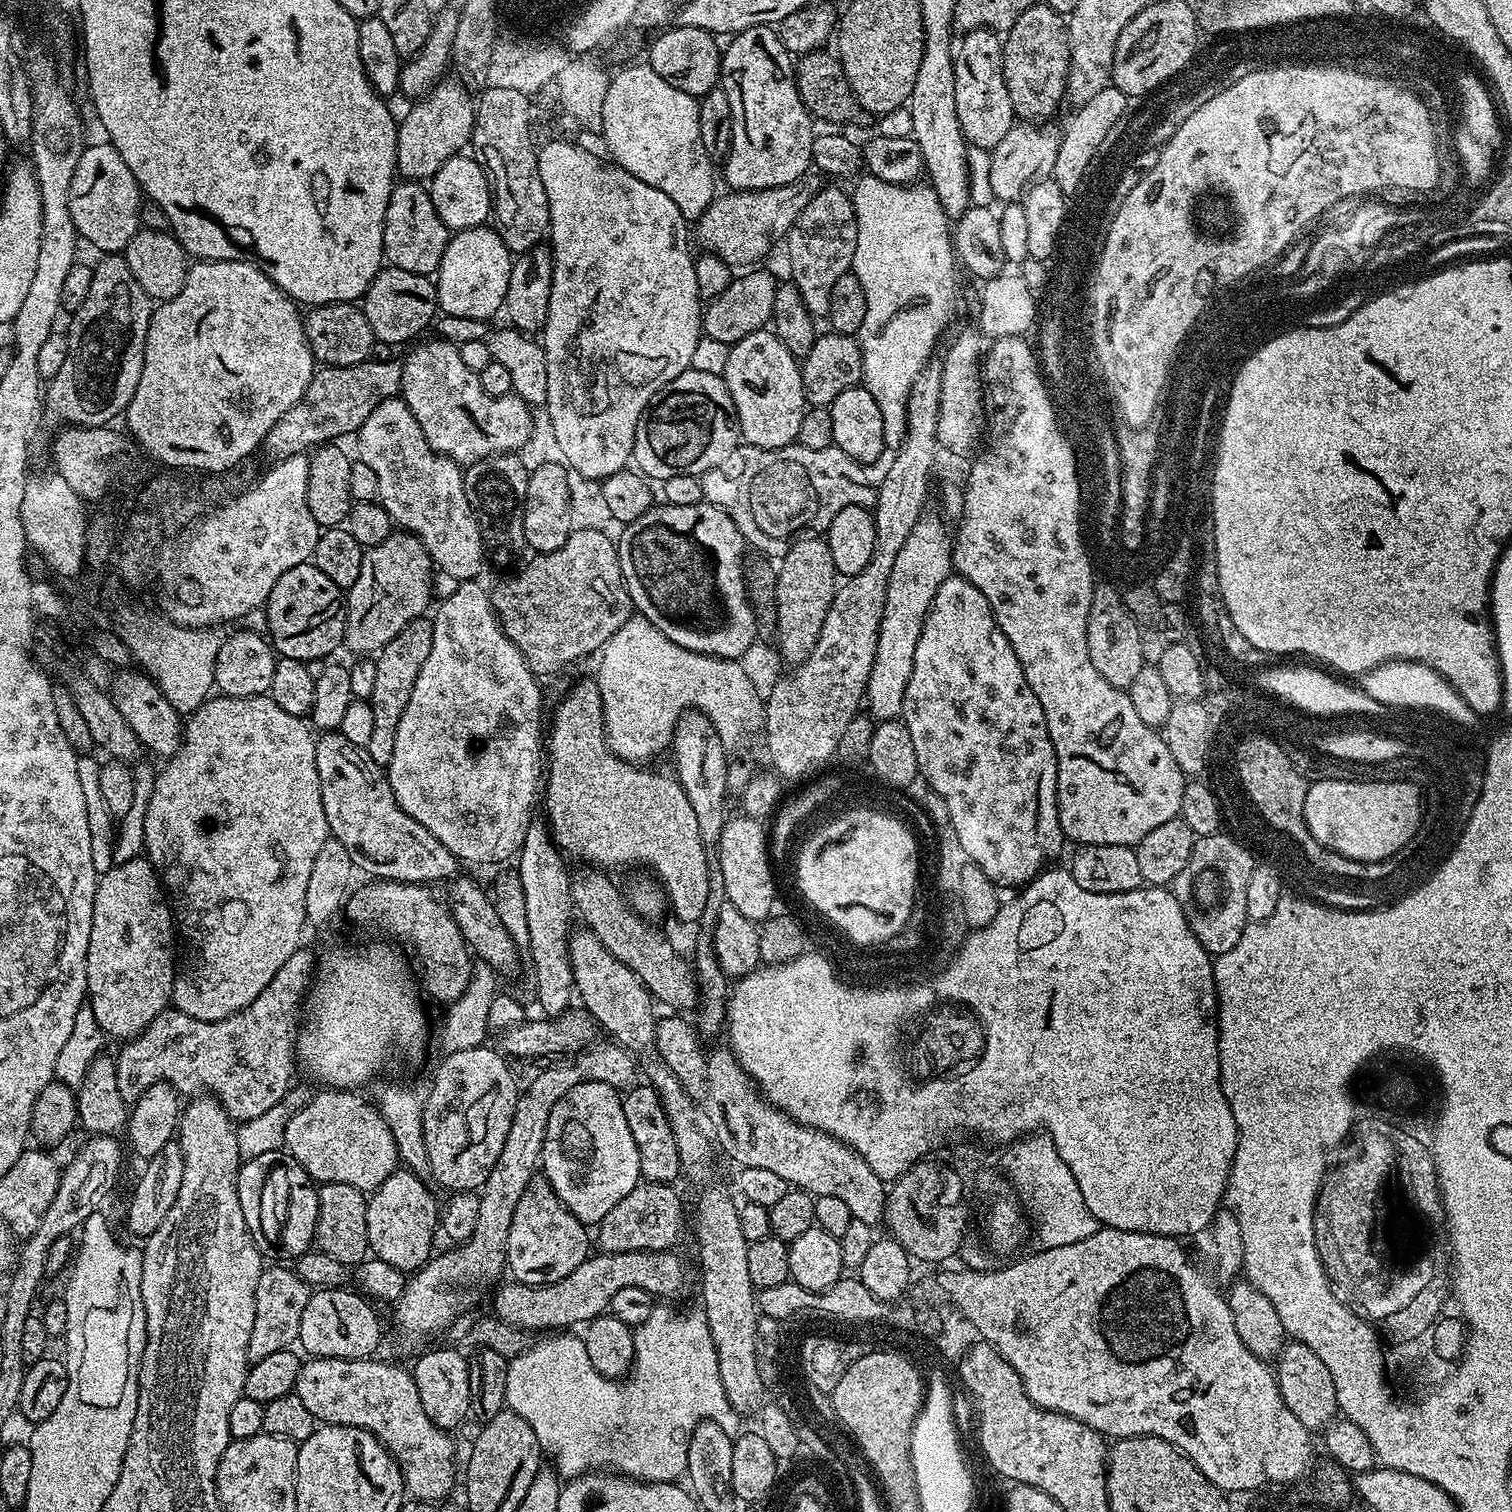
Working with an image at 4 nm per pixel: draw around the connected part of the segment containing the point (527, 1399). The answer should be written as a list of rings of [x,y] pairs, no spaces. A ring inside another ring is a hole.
[[[660,1306],[653,1307],[652,1313],[646,1322],[634,1328],[632,1341],[636,1359],[631,1369],[630,1378],[616,1379],[603,1376],[594,1366],[590,1366],[590,1354],[586,1354],[583,1339],[576,1334],[548,1334],[533,1343],[524,1352],[509,1359],[506,1370],[506,1398],[504,1399],[507,1411],[518,1414],[530,1422],[530,1430],[538,1438],[541,1449],[553,1456],[554,1467],[561,1477],[571,1478],[583,1476],[593,1470],[611,1470],[622,1476],[631,1476],[634,1480],[643,1480],[650,1484],[666,1484],[676,1482],[685,1475],[687,1470],[687,1446],[690,1442],[691,1432],[703,1420],[713,1420],[730,1437],[737,1437],[742,1431],[742,1418],[730,1406],[726,1398],[726,1390],[722,1390],[722,1377],[718,1374],[718,1358],[714,1350],[714,1338],[710,1338],[710,1326],[706,1322],[706,1314],[702,1310],[696,1312],[680,1312],[677,1316],[668,1316],[668,1312]]]

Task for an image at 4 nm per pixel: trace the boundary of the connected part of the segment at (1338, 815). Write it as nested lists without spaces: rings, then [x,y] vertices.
[[[1320,784],[1320,788],[1312,788],[1312,796],[1308,796],[1310,834],[1339,856],[1365,862],[1384,860],[1402,850],[1404,840],[1408,840],[1412,828],[1416,828],[1416,796],[1412,788],[1390,784]]]

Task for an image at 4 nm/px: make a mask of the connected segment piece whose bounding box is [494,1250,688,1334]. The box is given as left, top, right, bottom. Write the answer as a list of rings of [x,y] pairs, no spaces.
[[[672,1250],[666,1252],[601,1251],[600,1256],[596,1256],[596,1254],[589,1255],[588,1259],[582,1262],[582,1266],[570,1270],[570,1274],[566,1274],[566,1278],[562,1278],[558,1282],[550,1282],[549,1284],[501,1283],[495,1289],[495,1292],[497,1291],[495,1315],[507,1323],[513,1324],[514,1327],[535,1334],[535,1332],[540,1331],[540,1333],[543,1333],[545,1330],[572,1330],[575,1329],[572,1328],[575,1324],[580,1324],[579,1326],[587,1325],[589,1320],[605,1315],[609,1311],[614,1294],[627,1287],[640,1287],[653,1298],[676,1296],[688,1284],[688,1268],[684,1265],[683,1258],[675,1256],[674,1253],[675,1251]]]

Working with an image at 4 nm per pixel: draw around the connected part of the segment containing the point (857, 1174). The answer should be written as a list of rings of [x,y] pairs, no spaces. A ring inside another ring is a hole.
[[[668,1015],[672,1016],[656,1022],[655,1055],[674,1070],[685,1092],[693,1098],[700,1098],[704,1092],[702,1112],[707,1123],[708,1120],[712,1123],[711,1131],[719,1151],[721,1148],[736,1166],[770,1170],[793,1189],[807,1192],[813,1198],[838,1198],[850,1209],[852,1218],[861,1222],[876,1226],[883,1221],[884,1203],[888,1197],[885,1181],[870,1170],[867,1162],[857,1156],[849,1144],[791,1120],[782,1109],[769,1104],[727,1047],[714,1049],[704,1060],[700,1053],[702,1040],[695,1027],[680,1017],[683,1015]]]

